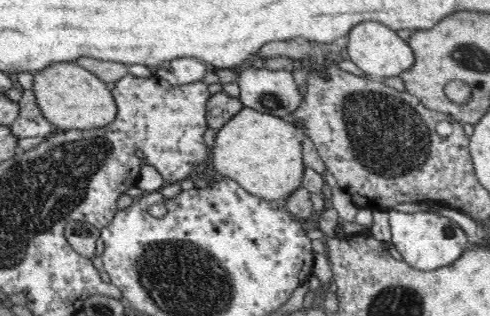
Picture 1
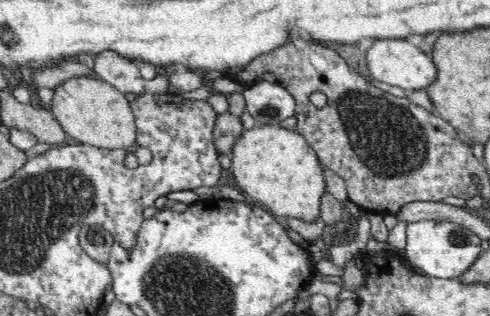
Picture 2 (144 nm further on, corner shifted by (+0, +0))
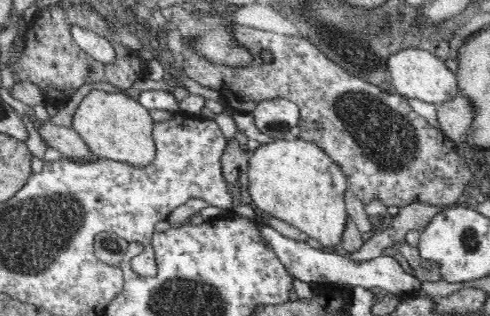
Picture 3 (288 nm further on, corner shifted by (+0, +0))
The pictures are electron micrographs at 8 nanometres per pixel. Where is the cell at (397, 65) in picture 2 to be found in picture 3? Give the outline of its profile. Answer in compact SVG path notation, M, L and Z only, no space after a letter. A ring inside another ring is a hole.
M406 50L402 54L396 54L388 60L392 82L398 88L398 92L404 98L416 98L428 104L446 104L452 102L458 96L458 80L452 74L452 70L446 66L446 62L438 60L436 56L424 52L424 50Z

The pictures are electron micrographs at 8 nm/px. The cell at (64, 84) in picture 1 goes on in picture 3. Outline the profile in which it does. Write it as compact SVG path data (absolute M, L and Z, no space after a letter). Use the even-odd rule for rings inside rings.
M92 92L74 118L74 130L82 136L96 158L110 158L112 162L126 162L130 166L150 166L156 158L156 144L152 138L152 114L138 100L122 94Z

